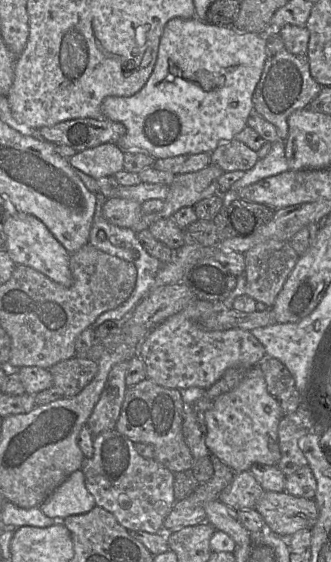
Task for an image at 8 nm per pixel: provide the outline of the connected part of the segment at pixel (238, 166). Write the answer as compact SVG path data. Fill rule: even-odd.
M235 138L220 144L210 155L211 164L220 167L224 172L246 172L259 159L257 152Z

